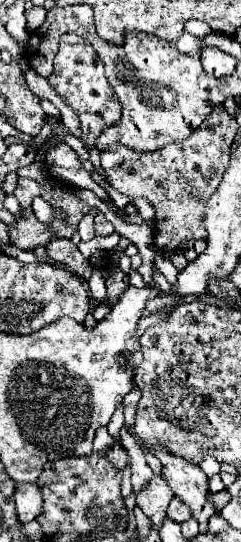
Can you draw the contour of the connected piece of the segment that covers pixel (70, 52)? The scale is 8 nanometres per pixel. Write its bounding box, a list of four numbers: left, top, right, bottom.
[49,33,121,147]

